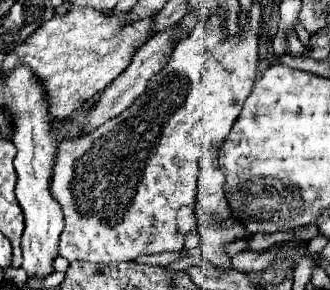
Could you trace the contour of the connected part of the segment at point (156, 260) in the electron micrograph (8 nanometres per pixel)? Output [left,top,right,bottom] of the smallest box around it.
[137,252,181,266]

